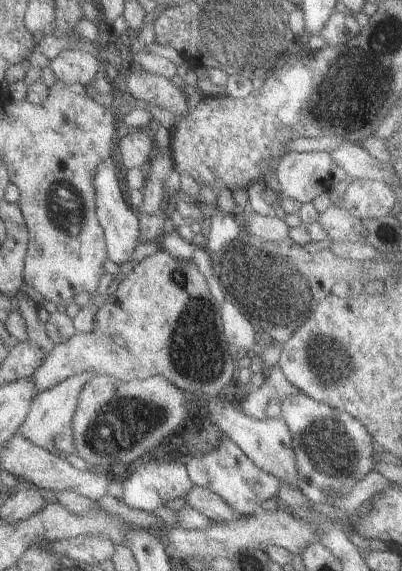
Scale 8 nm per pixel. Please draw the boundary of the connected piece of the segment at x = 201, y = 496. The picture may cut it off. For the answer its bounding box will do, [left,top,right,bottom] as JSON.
[186,486,246,523]

